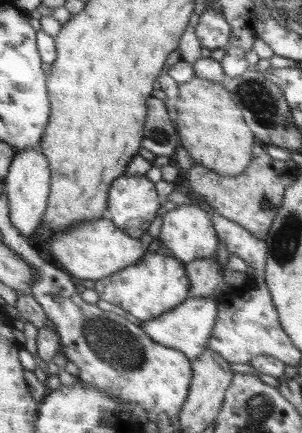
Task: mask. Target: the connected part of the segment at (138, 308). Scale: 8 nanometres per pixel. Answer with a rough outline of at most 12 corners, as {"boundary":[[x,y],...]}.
{"boundary":[[165,250],[95,280],[99,299],[151,321],[189,296]]}

